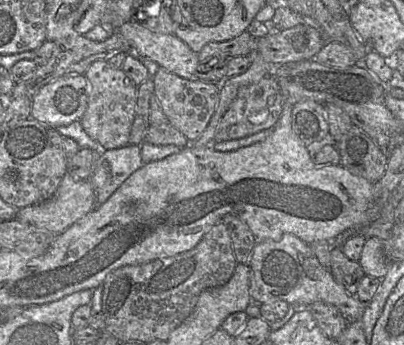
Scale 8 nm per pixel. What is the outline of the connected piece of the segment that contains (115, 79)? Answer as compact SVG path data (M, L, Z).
M104 59L94 61L84 75L88 81L88 107L81 118L83 129L103 149L116 149L130 144L129 136L136 114L138 86L121 68L113 67Z

